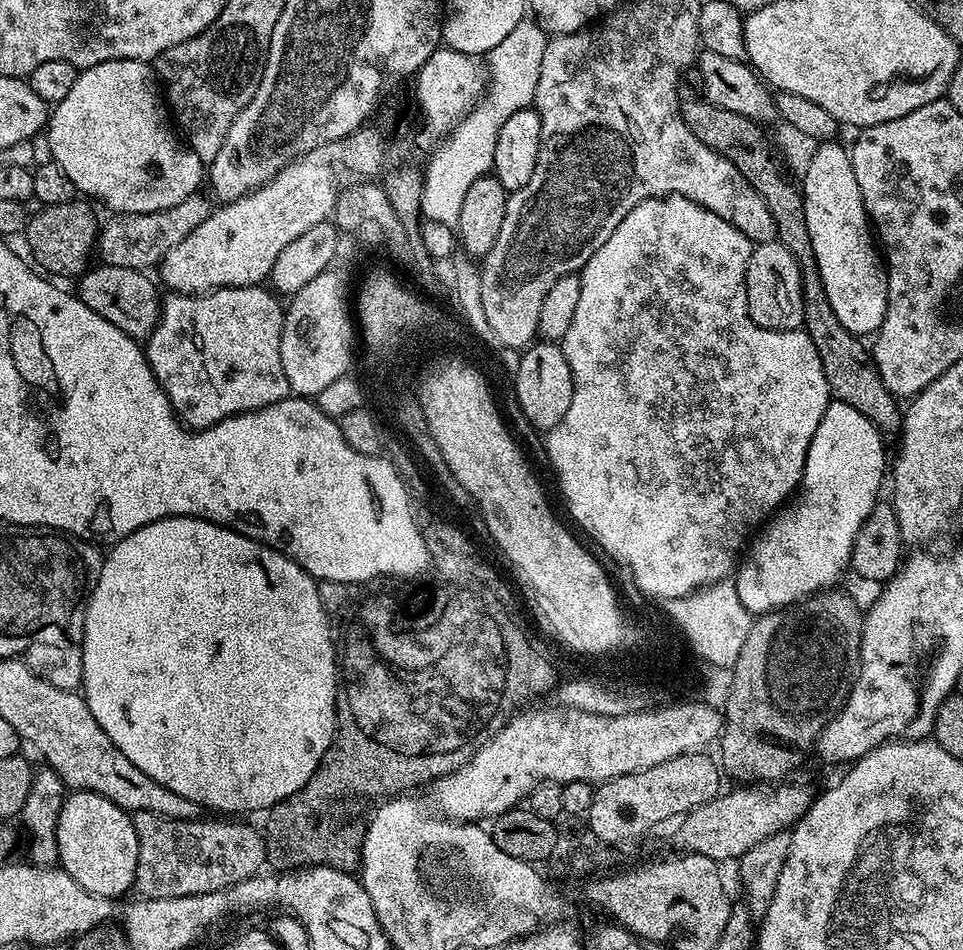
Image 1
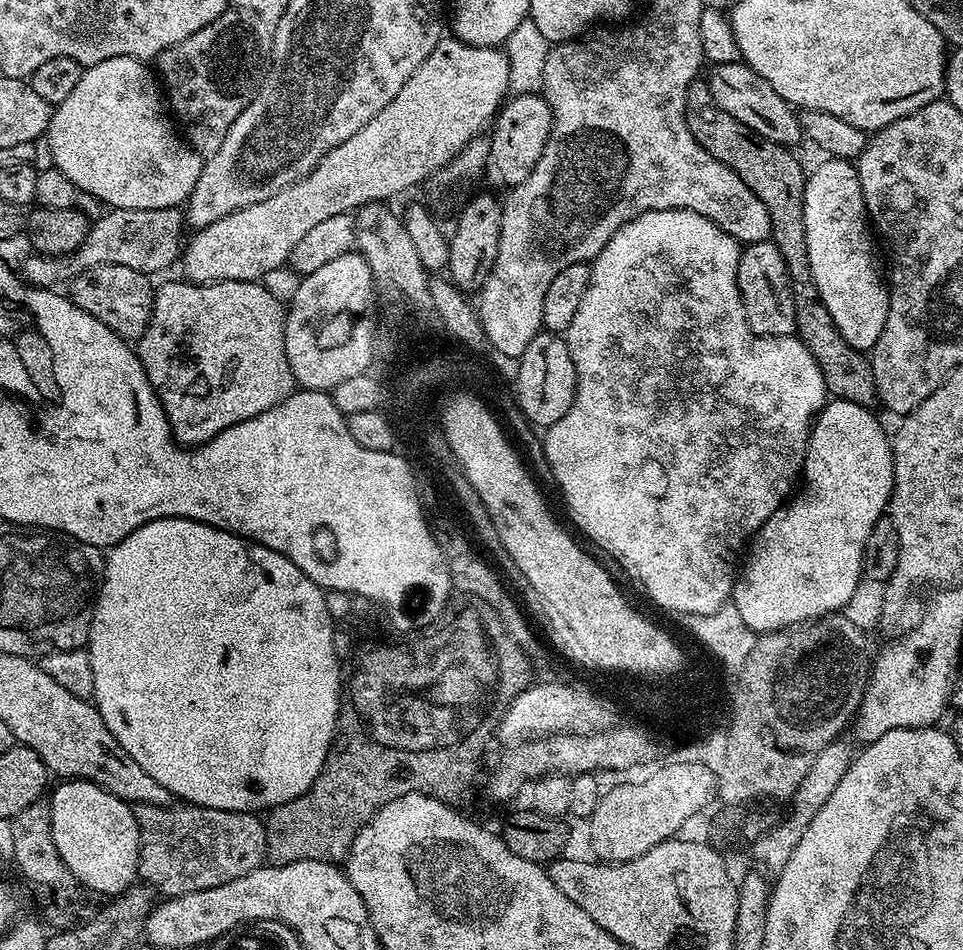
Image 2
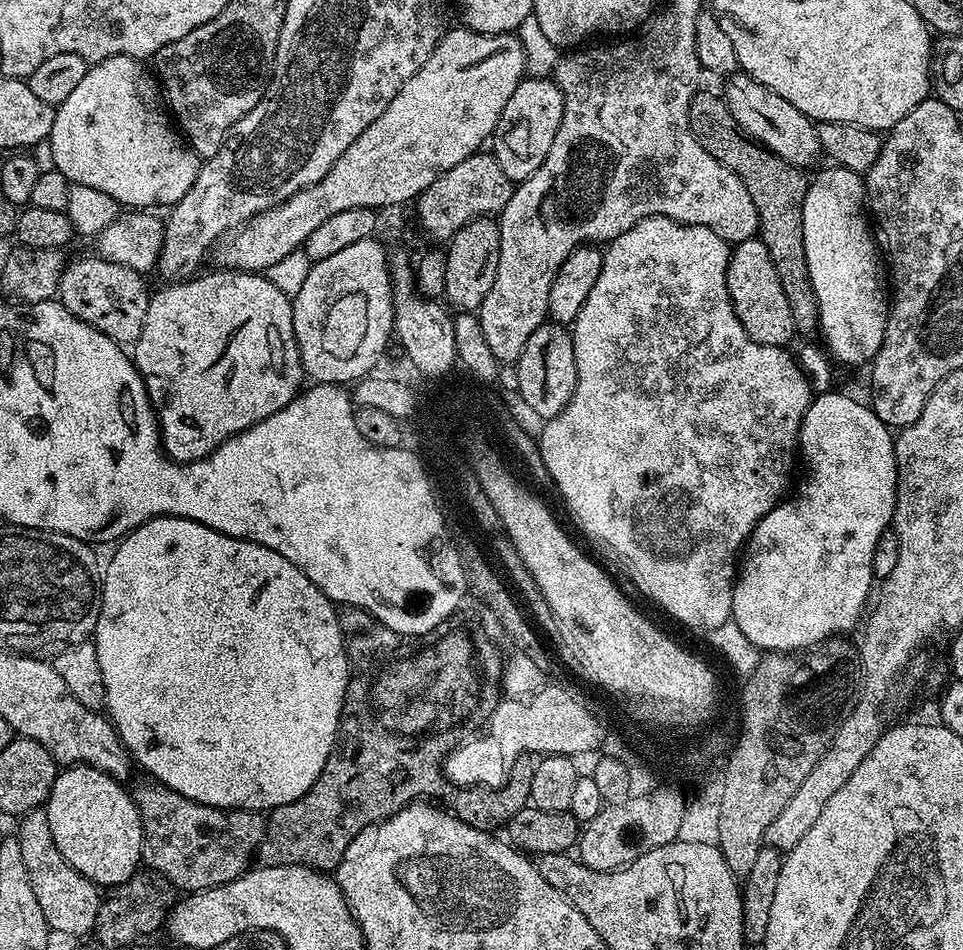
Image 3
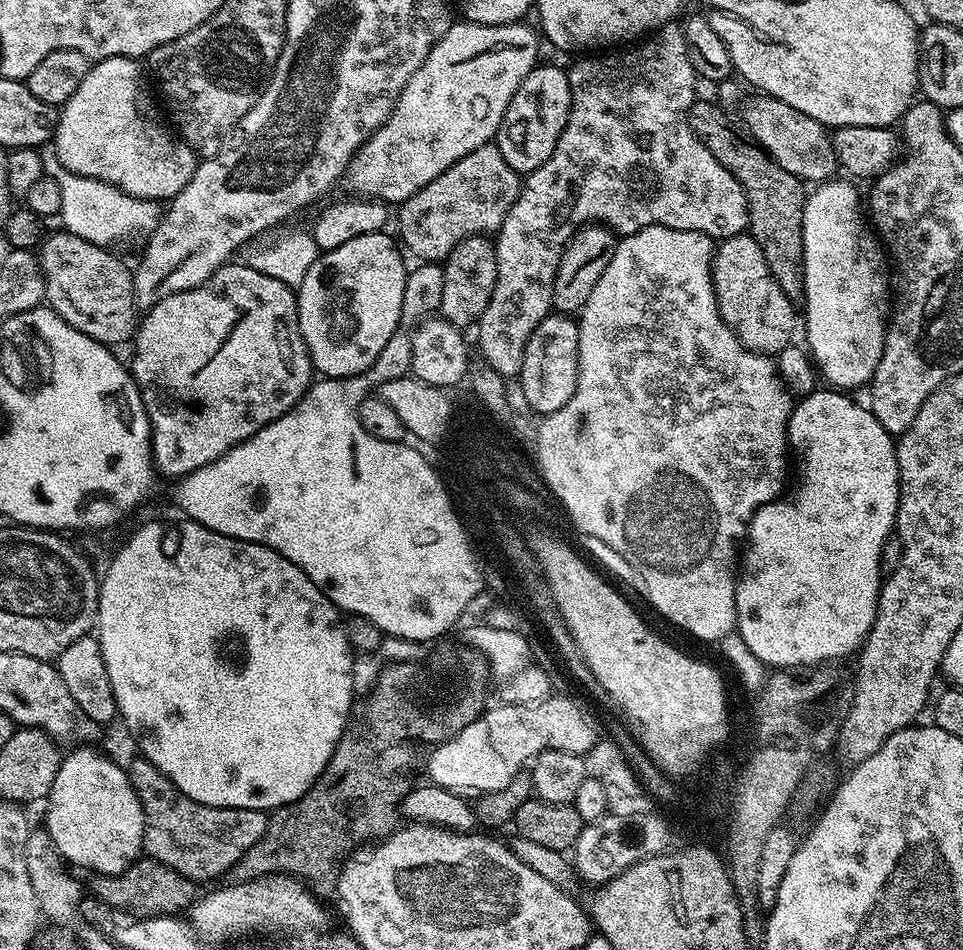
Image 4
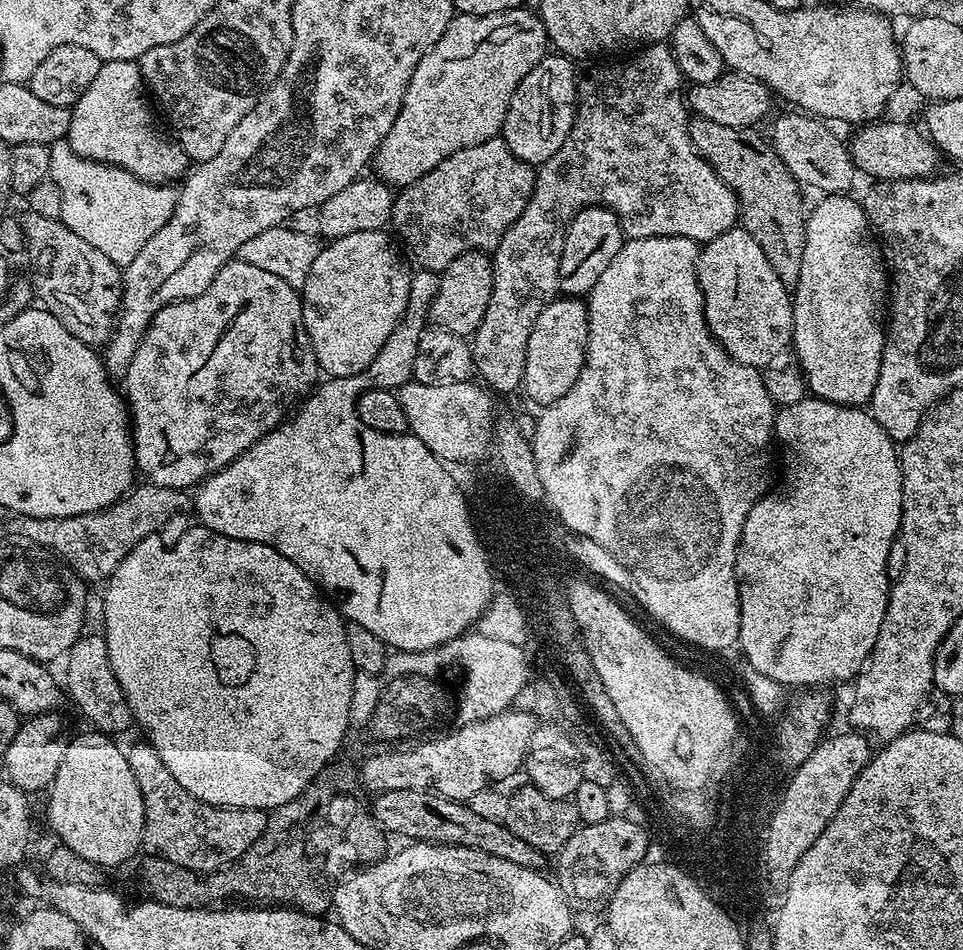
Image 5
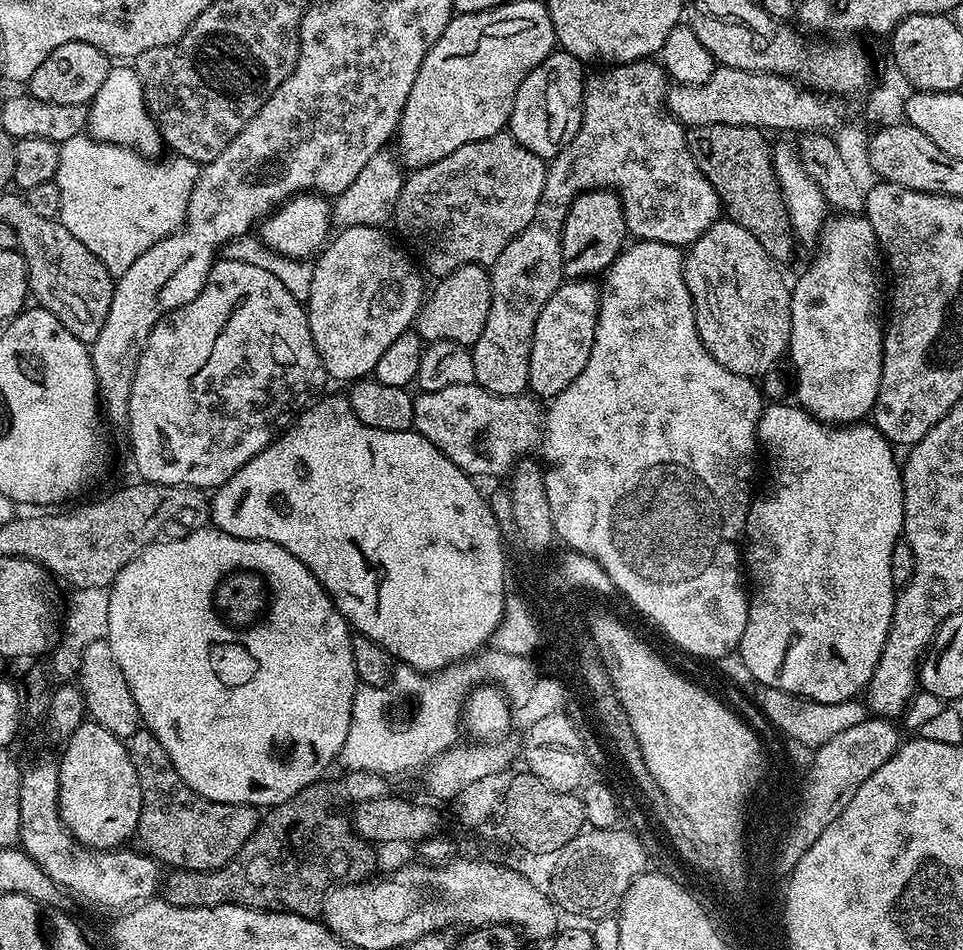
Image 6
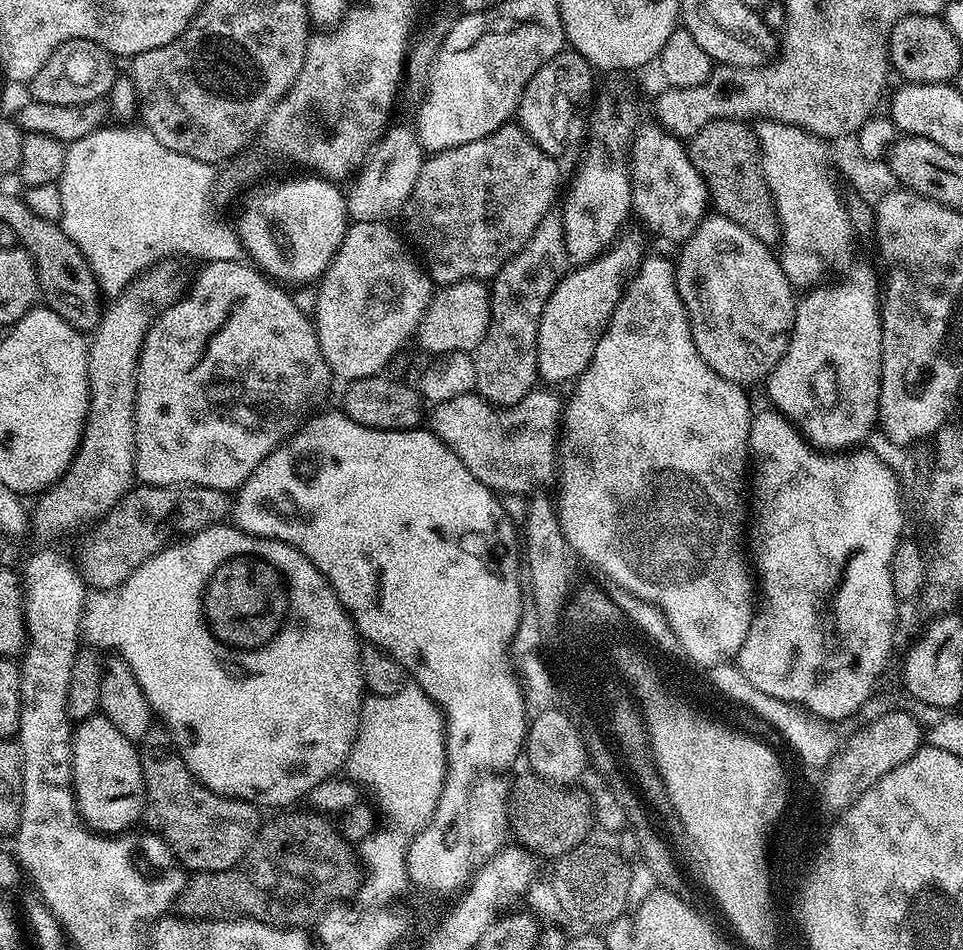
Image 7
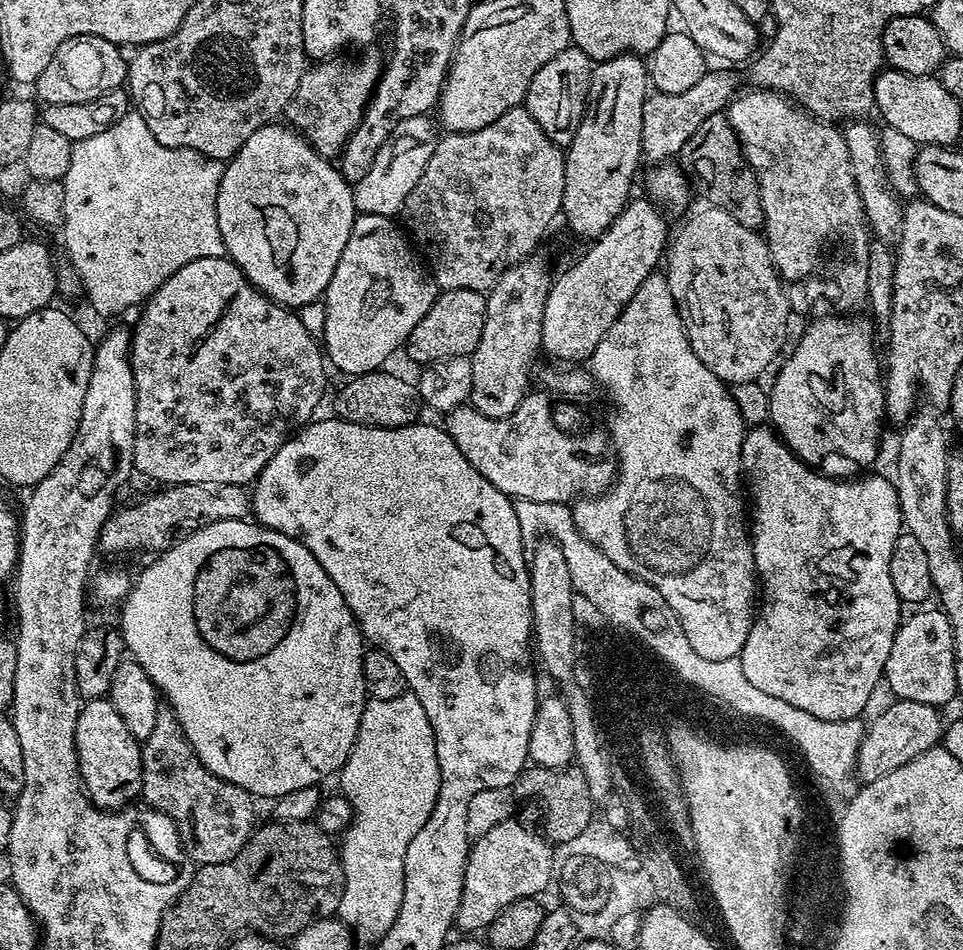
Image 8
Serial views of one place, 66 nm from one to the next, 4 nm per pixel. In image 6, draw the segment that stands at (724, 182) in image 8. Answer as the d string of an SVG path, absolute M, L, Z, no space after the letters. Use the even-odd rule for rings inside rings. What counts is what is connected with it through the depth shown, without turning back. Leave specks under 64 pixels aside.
M698 126L687 129L688 149L698 162L698 170L706 174L710 186L718 194L723 211L727 219L734 221L742 230L750 230L754 238L762 245L762 250L770 254L770 258L777 262L788 260L798 249L796 235L792 232L790 214L786 210L786 202L780 193L780 184L776 180L776 171L772 165L772 148L763 131L759 128L747 128L746 126Z

